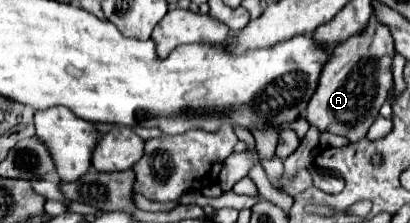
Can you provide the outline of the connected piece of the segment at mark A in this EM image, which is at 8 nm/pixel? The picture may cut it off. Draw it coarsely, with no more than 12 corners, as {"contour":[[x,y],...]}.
{"contour":[[374,17],[334,47],[306,119],[360,141],[392,85]]}

